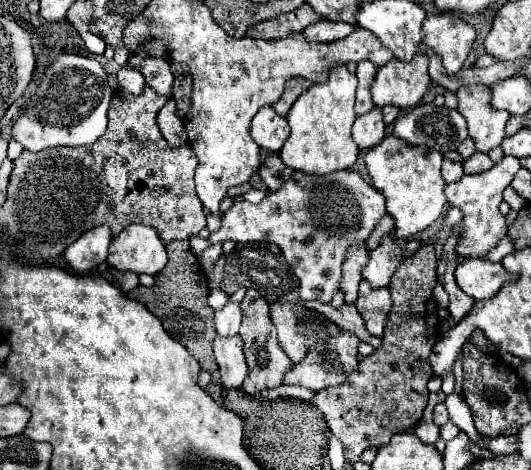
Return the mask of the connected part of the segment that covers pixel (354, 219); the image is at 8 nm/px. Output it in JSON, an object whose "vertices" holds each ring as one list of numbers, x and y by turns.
{"vertices":[[336,170,326,176,310,176,304,172,294,172,284,186,276,192,268,192,266,198,258,204,248,202,234,202,228,212,222,214,222,226,216,232,210,232,208,242,210,244,222,244,226,240,234,242,272,242,276,244,284,256,288,266,294,270,298,278,298,294,302,300,320,300,320,302,332,302,332,296,340,290,340,278,342,278,342,262,346,258,346,252,352,244,360,242,366,244,370,232,374,230,376,222,386,214,384,196,376,192,370,184,366,184,360,174,354,170]]}

